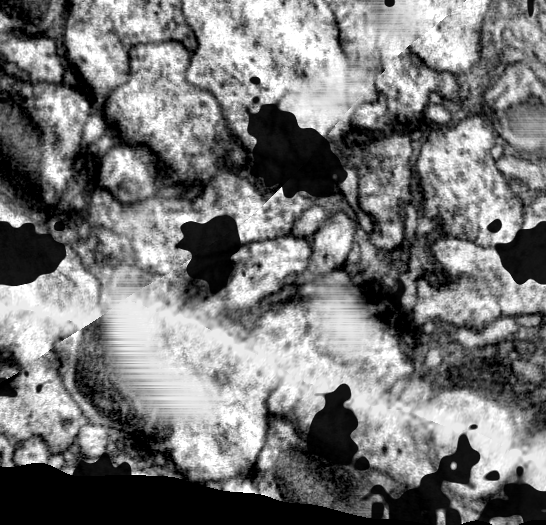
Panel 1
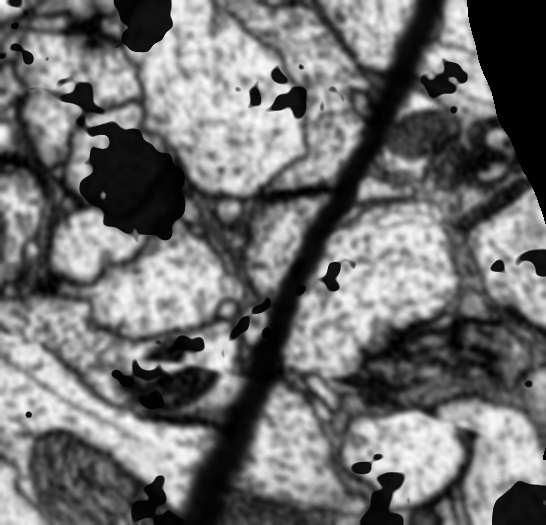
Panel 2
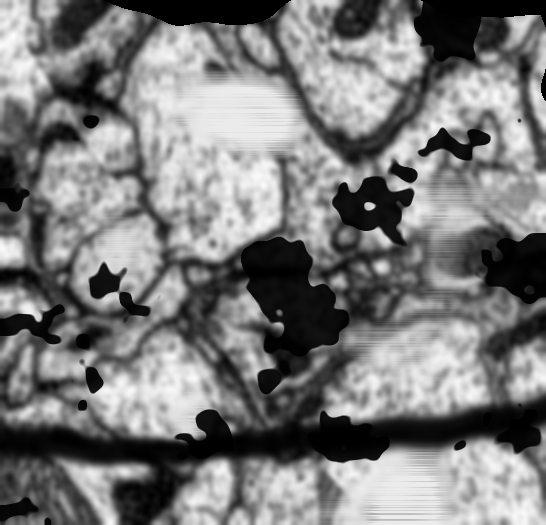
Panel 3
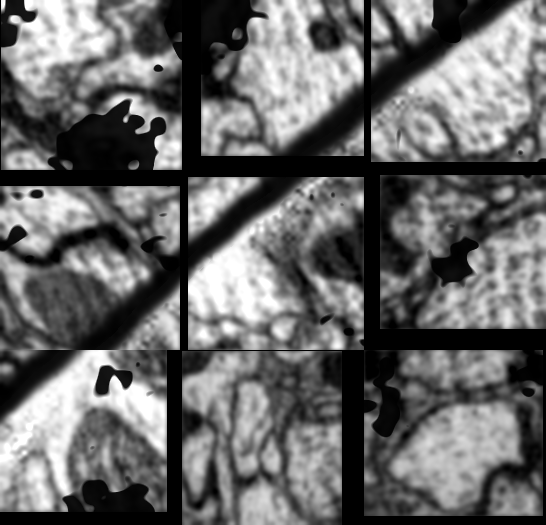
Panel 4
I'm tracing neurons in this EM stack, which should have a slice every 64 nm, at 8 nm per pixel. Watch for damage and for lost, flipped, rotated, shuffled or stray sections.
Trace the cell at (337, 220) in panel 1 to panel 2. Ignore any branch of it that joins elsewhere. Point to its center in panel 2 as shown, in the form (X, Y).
(256, 325)

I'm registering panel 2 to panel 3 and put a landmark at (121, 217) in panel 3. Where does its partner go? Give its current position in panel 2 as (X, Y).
(108, 103)

